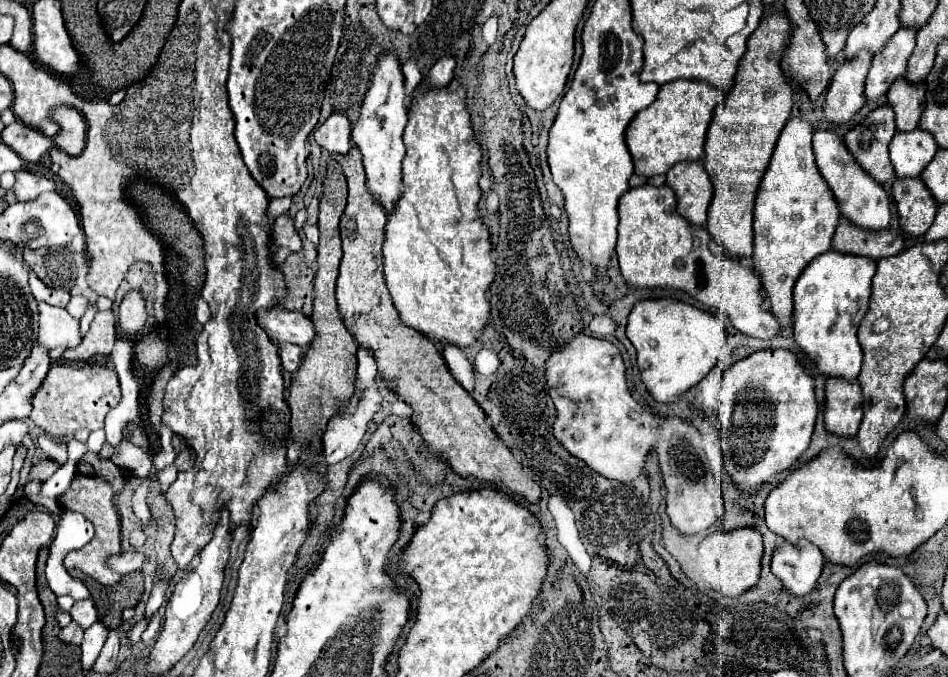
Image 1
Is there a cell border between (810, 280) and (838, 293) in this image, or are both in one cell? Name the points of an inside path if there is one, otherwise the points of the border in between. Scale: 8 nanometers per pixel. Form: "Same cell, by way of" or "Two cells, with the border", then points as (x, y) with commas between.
Same cell, by way of (811, 279)

